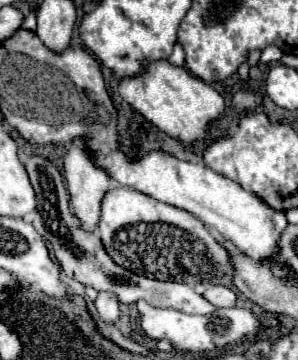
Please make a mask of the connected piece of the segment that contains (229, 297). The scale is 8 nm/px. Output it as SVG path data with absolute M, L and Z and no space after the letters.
M208 286L208 290L204 292L204 298L208 302L212 302L216 308L224 308L224 306L234 306L236 304L236 294L234 290L226 288L226 286Z

